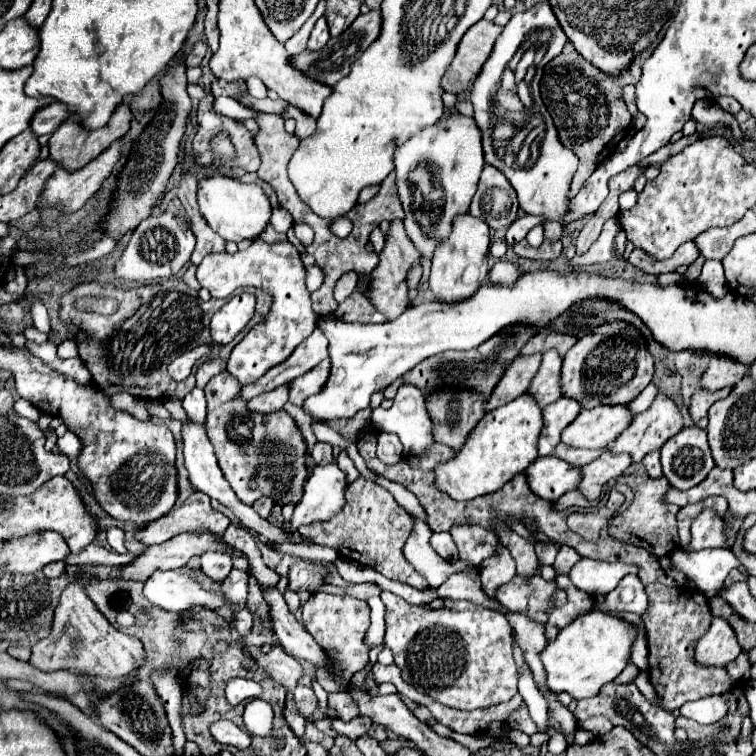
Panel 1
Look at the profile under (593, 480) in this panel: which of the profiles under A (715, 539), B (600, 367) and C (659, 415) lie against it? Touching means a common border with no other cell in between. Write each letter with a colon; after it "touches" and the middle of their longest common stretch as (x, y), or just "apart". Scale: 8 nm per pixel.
A: apart
B: apart
C: touches (621, 453)

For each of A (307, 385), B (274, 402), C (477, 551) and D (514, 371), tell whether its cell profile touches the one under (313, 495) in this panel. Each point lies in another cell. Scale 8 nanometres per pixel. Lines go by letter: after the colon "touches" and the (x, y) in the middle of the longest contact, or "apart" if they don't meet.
A: apart
B: apart
C: apart
D: apart

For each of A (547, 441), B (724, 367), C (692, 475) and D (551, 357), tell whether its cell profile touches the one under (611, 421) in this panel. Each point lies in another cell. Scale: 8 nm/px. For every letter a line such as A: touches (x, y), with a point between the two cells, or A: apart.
A: touches (567, 425)
B: apart
C: apart
D: apart

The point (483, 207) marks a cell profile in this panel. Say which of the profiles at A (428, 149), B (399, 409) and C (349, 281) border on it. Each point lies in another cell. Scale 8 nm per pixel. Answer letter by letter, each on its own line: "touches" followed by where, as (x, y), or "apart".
A: touches (476, 189)
B: apart
C: apart

